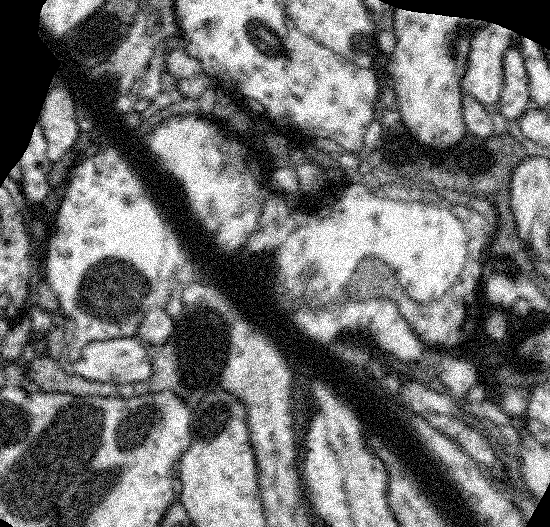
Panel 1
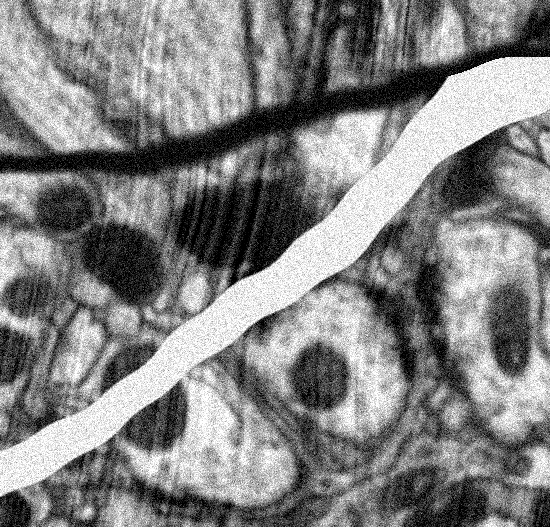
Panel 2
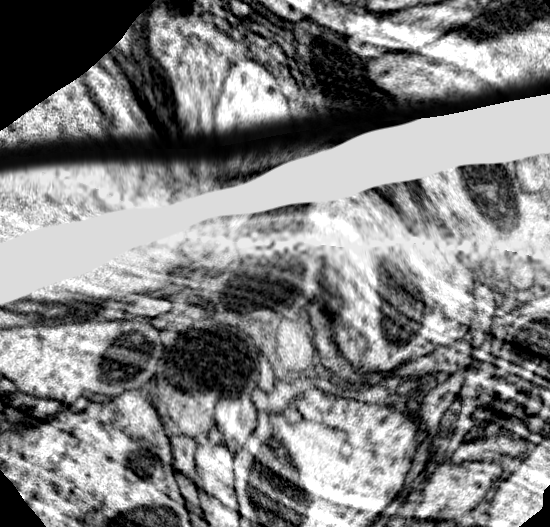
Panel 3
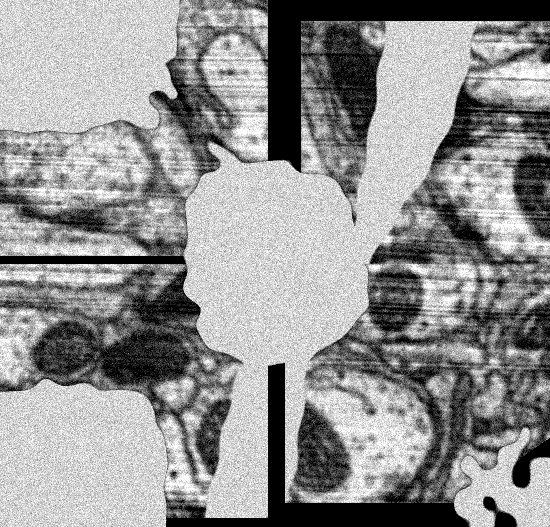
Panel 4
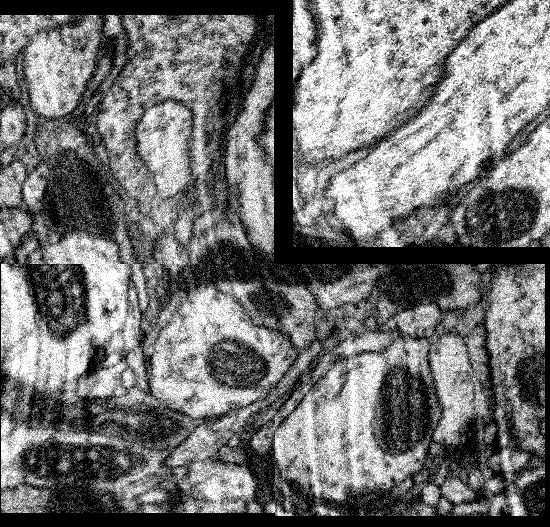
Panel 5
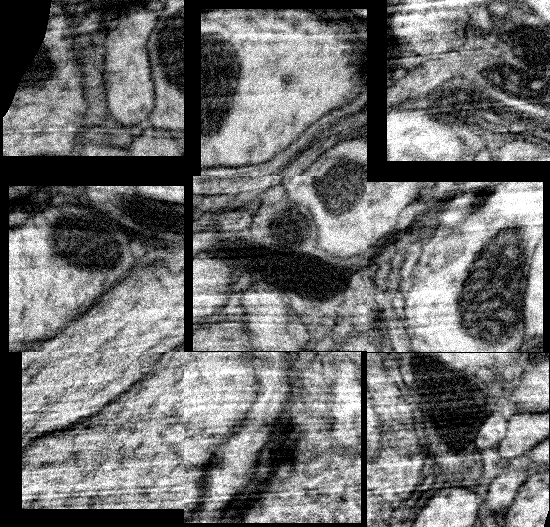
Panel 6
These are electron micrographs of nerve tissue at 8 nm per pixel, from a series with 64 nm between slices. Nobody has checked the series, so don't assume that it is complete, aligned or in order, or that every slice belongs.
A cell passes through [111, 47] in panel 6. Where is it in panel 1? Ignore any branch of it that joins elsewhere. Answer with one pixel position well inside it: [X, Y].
[121, 360]

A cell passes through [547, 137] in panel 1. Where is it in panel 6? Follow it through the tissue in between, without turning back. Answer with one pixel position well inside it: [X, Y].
[502, 493]

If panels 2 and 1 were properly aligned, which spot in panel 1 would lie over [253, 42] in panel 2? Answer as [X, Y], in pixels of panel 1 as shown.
[425, 417]

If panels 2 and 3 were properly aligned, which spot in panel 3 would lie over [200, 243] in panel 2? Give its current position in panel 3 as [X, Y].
[263, 297]

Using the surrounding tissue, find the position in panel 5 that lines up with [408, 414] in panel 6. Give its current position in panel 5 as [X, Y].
[114, 169]

